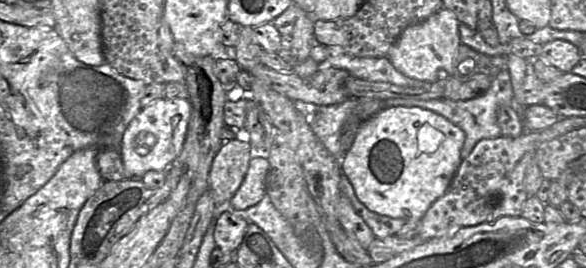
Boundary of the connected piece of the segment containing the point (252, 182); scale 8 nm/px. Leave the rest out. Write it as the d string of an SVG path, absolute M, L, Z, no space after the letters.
M254 155L240 187L228 203L228 208L241 211L257 204L266 193L268 169L267 158L263 155Z

